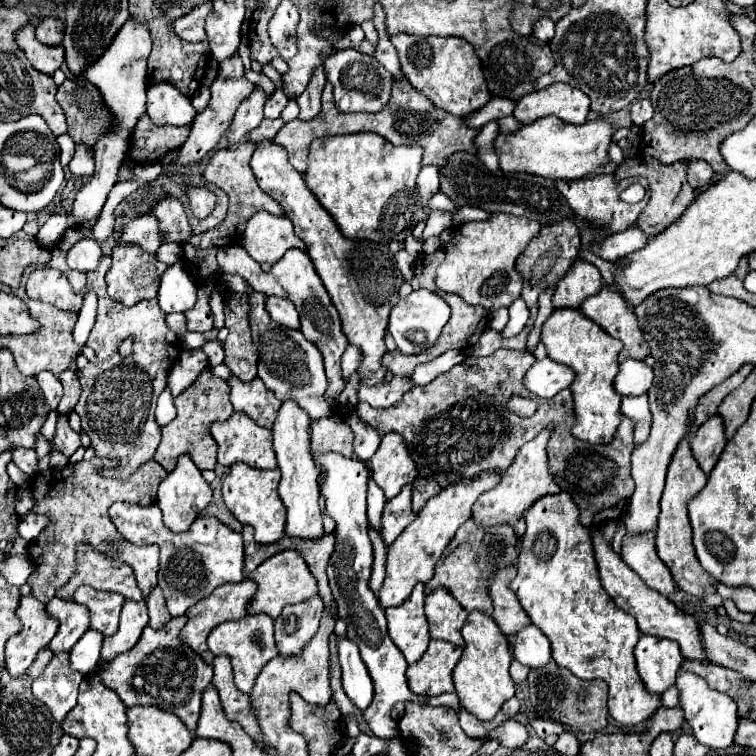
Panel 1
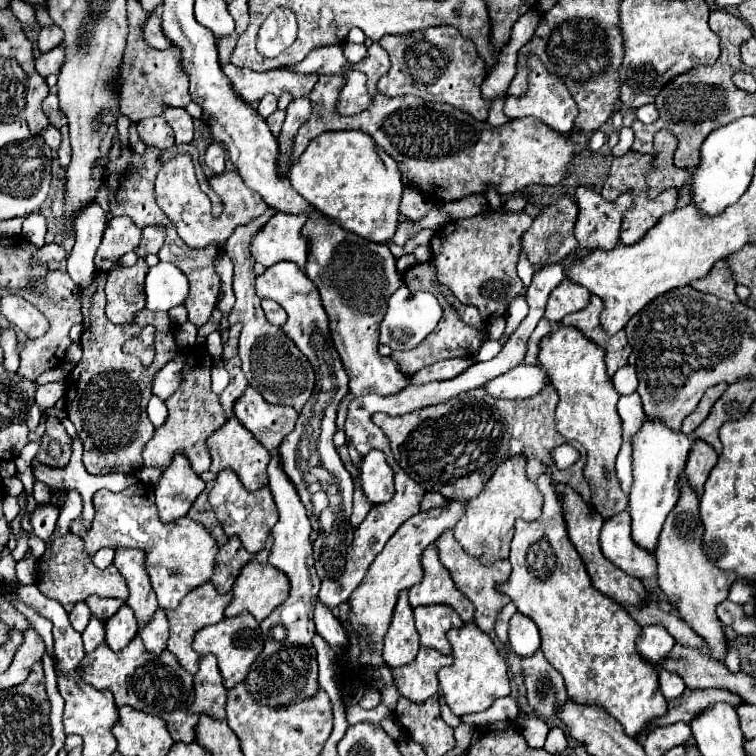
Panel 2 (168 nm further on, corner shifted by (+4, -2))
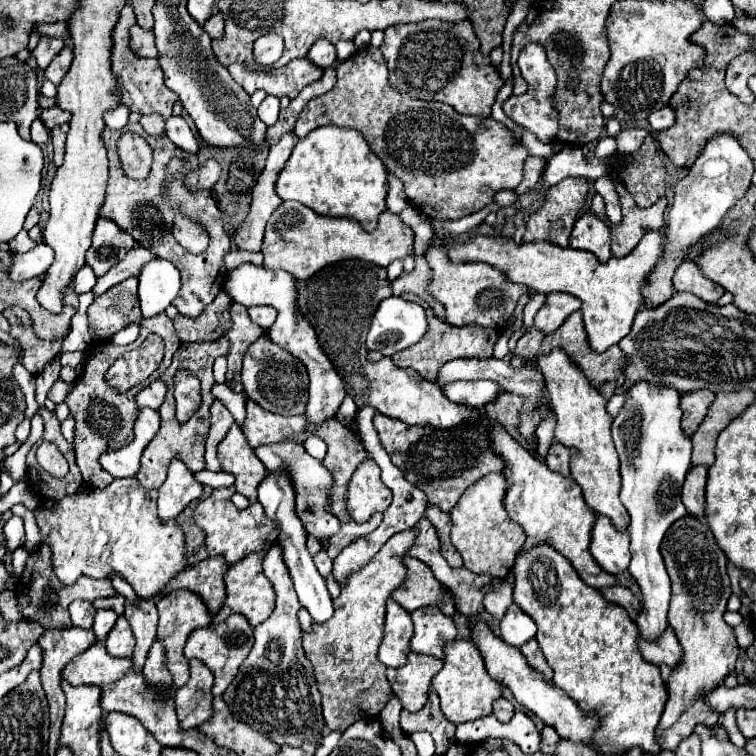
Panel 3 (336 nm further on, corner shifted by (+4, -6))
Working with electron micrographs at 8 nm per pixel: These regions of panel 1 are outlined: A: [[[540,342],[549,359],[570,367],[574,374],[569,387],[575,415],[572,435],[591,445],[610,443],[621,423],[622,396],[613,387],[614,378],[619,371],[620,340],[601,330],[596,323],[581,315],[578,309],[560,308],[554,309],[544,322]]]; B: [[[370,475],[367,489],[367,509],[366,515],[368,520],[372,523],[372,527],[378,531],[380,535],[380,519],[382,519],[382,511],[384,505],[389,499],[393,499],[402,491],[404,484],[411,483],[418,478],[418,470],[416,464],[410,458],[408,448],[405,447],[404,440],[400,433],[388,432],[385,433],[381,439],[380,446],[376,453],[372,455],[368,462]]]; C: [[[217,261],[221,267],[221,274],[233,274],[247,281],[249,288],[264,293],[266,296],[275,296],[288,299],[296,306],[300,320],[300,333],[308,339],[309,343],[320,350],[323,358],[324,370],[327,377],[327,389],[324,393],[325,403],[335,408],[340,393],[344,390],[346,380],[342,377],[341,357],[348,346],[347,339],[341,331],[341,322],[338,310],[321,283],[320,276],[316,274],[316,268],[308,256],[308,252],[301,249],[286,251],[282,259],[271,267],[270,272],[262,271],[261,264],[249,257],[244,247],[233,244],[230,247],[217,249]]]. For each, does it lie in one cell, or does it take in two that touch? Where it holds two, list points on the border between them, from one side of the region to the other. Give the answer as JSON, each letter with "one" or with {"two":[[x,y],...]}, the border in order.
{"A":"one","B":{"two":[[370,474],[378,487],[387,500]]},"C":"one"}

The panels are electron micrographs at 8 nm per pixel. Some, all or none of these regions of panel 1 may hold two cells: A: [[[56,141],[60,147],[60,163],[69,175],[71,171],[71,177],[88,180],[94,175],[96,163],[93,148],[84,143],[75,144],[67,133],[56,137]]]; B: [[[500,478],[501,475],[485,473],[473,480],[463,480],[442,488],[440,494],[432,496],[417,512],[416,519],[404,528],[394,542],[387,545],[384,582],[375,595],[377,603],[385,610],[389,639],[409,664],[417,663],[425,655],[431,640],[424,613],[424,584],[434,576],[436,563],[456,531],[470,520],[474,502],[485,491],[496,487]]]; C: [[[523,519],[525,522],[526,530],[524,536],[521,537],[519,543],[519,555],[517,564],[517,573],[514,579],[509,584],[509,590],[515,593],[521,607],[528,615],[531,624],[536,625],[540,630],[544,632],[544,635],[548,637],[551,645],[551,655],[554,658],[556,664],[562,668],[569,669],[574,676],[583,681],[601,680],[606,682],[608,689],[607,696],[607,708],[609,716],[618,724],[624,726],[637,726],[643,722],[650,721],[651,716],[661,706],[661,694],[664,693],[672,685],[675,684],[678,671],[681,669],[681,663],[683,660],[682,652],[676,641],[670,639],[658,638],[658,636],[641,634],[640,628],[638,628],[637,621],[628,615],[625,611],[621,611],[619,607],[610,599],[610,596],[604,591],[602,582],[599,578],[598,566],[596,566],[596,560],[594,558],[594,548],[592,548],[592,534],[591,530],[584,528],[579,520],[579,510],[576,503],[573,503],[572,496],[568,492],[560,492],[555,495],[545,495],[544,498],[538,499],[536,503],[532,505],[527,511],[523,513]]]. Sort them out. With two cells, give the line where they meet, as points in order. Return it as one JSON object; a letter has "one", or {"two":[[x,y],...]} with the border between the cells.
{"A":{"two":[[75,144],[71,157],[66,169]]},"B":{"two":[[423,584],[419,582],[401,603],[390,606],[385,610]]},"C":{"two":[[641,634],[633,648],[637,673],[650,692],[656,692],[660,695]]}}

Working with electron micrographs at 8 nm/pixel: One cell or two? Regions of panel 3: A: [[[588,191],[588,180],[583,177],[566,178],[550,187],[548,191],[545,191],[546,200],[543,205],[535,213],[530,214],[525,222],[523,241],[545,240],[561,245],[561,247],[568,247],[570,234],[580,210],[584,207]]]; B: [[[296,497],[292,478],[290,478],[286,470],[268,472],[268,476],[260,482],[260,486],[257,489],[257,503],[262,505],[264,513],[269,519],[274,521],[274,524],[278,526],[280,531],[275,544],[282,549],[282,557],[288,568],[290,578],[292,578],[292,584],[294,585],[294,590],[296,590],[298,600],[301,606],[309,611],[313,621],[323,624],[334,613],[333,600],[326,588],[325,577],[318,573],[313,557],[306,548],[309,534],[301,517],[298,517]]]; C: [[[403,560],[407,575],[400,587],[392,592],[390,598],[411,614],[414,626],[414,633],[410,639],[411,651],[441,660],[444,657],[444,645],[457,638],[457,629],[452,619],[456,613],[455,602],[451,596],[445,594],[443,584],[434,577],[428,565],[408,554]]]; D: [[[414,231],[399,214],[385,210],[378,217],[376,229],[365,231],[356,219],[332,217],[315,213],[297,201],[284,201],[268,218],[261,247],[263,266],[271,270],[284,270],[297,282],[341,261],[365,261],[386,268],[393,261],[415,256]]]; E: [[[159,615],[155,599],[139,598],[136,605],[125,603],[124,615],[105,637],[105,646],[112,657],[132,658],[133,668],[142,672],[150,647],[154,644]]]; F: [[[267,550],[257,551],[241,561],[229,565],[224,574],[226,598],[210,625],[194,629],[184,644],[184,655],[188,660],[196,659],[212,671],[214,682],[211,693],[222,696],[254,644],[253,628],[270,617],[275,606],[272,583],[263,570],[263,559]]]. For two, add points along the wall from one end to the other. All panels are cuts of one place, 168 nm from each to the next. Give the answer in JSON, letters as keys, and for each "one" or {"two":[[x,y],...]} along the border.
{"A":"one","B":"one","C":{"two":[[411,614],[417,608],[433,605],[437,606],[451,618]]},"D":"one","E":{"two":[[123,615],[134,637],[134,648],[130,655],[131,657]]},"F":{"two":[[212,622],[217,623],[229,614],[240,613],[253,627]]}}

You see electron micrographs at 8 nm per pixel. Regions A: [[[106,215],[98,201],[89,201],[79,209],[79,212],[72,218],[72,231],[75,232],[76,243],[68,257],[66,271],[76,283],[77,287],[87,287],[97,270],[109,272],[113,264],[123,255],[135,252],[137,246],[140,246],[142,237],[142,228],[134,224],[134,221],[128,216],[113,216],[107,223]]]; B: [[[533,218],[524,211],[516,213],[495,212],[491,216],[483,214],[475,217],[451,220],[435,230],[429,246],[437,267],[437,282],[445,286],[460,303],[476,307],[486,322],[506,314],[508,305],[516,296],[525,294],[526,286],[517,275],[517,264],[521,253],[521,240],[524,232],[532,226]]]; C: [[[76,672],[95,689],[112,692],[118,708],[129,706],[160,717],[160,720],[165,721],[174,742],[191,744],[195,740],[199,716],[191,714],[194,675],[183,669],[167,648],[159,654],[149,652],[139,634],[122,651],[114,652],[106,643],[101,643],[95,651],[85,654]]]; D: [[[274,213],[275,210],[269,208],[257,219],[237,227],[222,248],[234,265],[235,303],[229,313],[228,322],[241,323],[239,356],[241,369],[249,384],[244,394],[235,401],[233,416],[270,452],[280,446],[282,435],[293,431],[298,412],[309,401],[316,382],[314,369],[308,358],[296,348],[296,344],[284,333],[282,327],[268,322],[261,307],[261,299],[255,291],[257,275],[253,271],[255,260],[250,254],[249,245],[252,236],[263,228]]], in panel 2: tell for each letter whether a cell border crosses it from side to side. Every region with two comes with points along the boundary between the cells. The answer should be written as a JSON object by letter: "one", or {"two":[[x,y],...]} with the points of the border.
{"A":{"two":[[107,223],[94,254],[94,264],[97,269]]},"B":"one","C":"one","D":{"two":[[249,386],[255,388],[269,402],[291,406],[297,412]]}}

